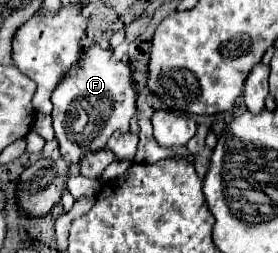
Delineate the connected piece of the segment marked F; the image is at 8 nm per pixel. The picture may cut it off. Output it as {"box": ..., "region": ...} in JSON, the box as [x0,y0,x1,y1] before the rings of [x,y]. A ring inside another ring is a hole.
{"box":[51,43,137,165],"region":[[[95,43],[55,87],[51,95],[53,129],[59,139],[61,155],[69,157],[71,165],[77,165],[81,153],[103,149],[115,131],[129,131],[129,121],[135,115],[137,97],[131,73],[133,69],[129,63],[113,59],[113,51],[109,47],[101,47],[99,43]]]}

